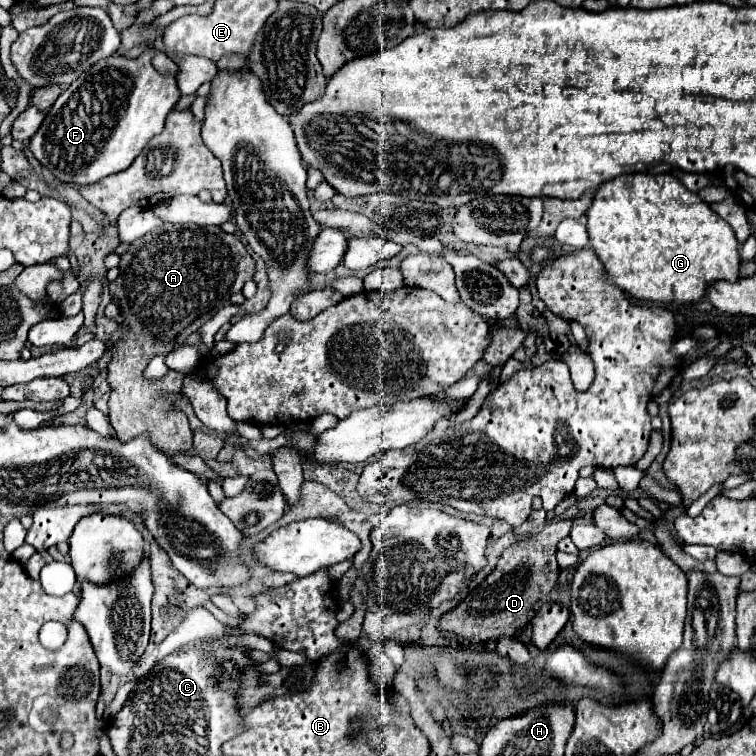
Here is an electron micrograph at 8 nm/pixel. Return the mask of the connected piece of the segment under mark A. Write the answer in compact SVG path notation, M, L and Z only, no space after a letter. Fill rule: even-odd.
M164 225L140 239L134 241L132 249L122 255L120 261L120 275L116 281L110 283L110 293L114 299L118 299L124 315L124 323L114 333L112 341L112 361L108 365L108 381L112 387L112 395L108 401L108 419L110 425L116 431L116 437L122 443L128 443L130 439L142 435L148 431L150 443L162 451L168 457L174 457L178 453L188 453L192 447L192 429L188 425L188 419L182 411L178 411L174 405L170 405L170 393L178 393L182 389L182 373L168 371L168 375L160 381L146 381L142 377L144 367L148 361L158 355L172 349L174 337L192 323L198 315L208 313L220 305L226 305L232 293L240 293L244 283L252 279L254 275L254 259L246 251L246 247L240 243L236 235L224 233L220 227L200 227L200 225ZM158 391L162 391L162 397L156 397Z

